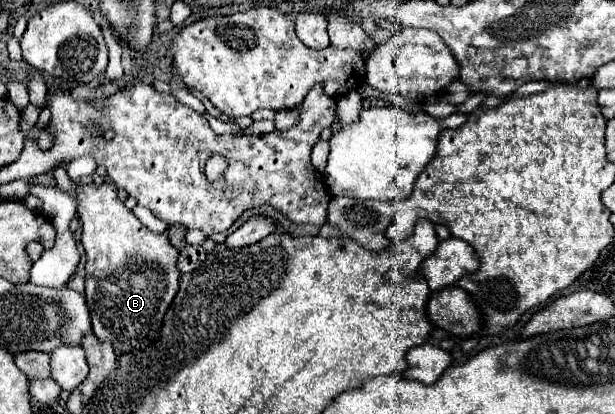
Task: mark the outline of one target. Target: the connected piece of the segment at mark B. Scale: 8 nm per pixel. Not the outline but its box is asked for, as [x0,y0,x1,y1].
[52,165,178,353]

